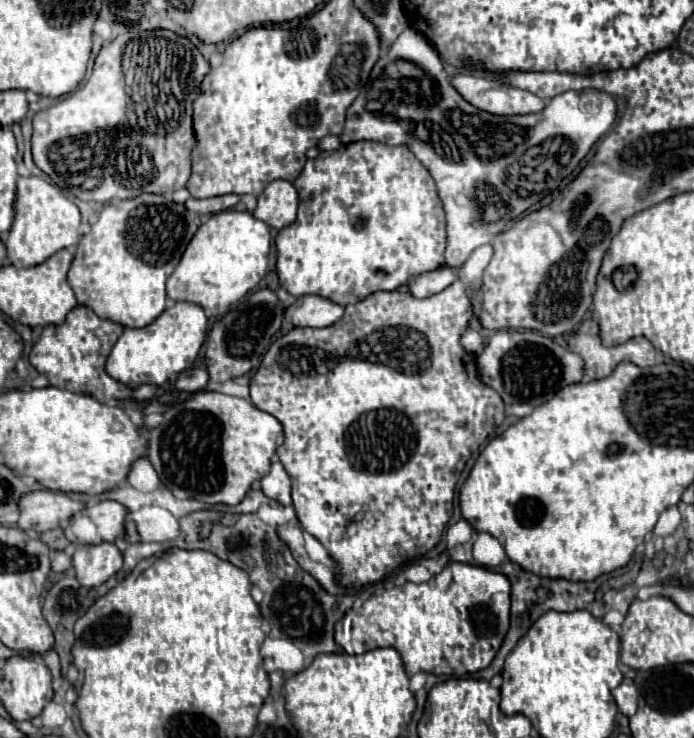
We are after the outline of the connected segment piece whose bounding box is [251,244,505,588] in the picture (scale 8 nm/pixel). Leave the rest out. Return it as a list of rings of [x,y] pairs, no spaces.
[[[485,244],[469,256],[465,266],[459,268],[459,274],[451,286],[447,286],[443,292],[433,294],[429,298],[415,298],[407,294],[405,290],[393,290],[393,292],[373,292],[367,298],[363,298],[357,304],[349,304],[345,310],[345,316],[325,328],[293,328],[285,336],[279,336],[267,354],[261,360],[259,370],[251,378],[251,402],[263,410],[275,416],[285,430],[285,442],[277,448],[277,456],[281,464],[285,466],[291,484],[293,484],[293,508],[297,512],[297,518],[301,526],[315,536],[325,550],[331,554],[331,558],[339,564],[337,572],[337,584],[345,588],[359,588],[365,584],[373,584],[393,572],[403,562],[415,560],[425,556],[429,550],[433,550],[443,530],[447,528],[447,522],[453,514],[453,498],[455,498],[455,484],[459,480],[459,474],[465,466],[465,462],[471,458],[475,450],[495,432],[495,428],[505,420],[505,404],[501,396],[485,386],[477,372],[477,360],[473,354],[465,352],[461,346],[461,336],[469,328],[469,320],[473,318],[473,306],[467,292],[477,292],[481,286],[481,274],[485,266],[489,264],[493,256],[491,244]]]

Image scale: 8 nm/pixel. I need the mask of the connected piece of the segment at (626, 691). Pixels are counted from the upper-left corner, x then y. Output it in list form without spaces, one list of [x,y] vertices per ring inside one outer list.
[[[623,678],[623,682],[613,690],[613,696],[615,696],[619,710],[625,716],[635,714],[635,710],[638,709],[639,690],[631,678]]]

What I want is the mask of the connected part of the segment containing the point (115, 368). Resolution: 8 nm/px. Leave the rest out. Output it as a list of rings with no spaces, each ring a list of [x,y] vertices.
[[[173,302],[169,308],[145,328],[125,328],[107,358],[107,374],[135,388],[139,384],[163,384],[183,372],[197,358],[207,334],[207,316],[201,306],[191,302]]]

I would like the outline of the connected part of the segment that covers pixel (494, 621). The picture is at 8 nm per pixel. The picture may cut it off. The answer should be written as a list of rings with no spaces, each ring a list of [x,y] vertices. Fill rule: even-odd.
[[[449,562],[429,582],[431,584],[407,582],[393,590],[385,590],[383,594],[374,594],[362,604],[357,599],[343,619],[335,625],[336,643],[350,655],[391,646],[401,654],[409,676],[417,672],[427,672],[437,676],[463,676],[487,668],[495,658],[497,650],[501,648],[503,638],[509,630],[509,606],[511,606],[509,578],[505,574],[491,572],[485,566]]]

